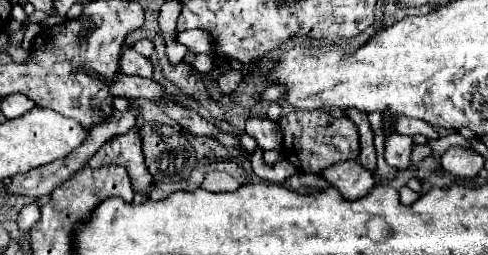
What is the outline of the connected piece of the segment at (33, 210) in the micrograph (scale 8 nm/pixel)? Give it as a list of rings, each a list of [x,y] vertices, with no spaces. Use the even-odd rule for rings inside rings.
[[[37,202],[27,204],[25,210],[19,212],[17,224],[19,224],[19,228],[21,228],[23,232],[27,232],[27,230],[31,230],[33,224],[37,224],[37,218],[39,218],[39,216],[41,216],[41,214],[39,214],[39,206],[37,206]]]

